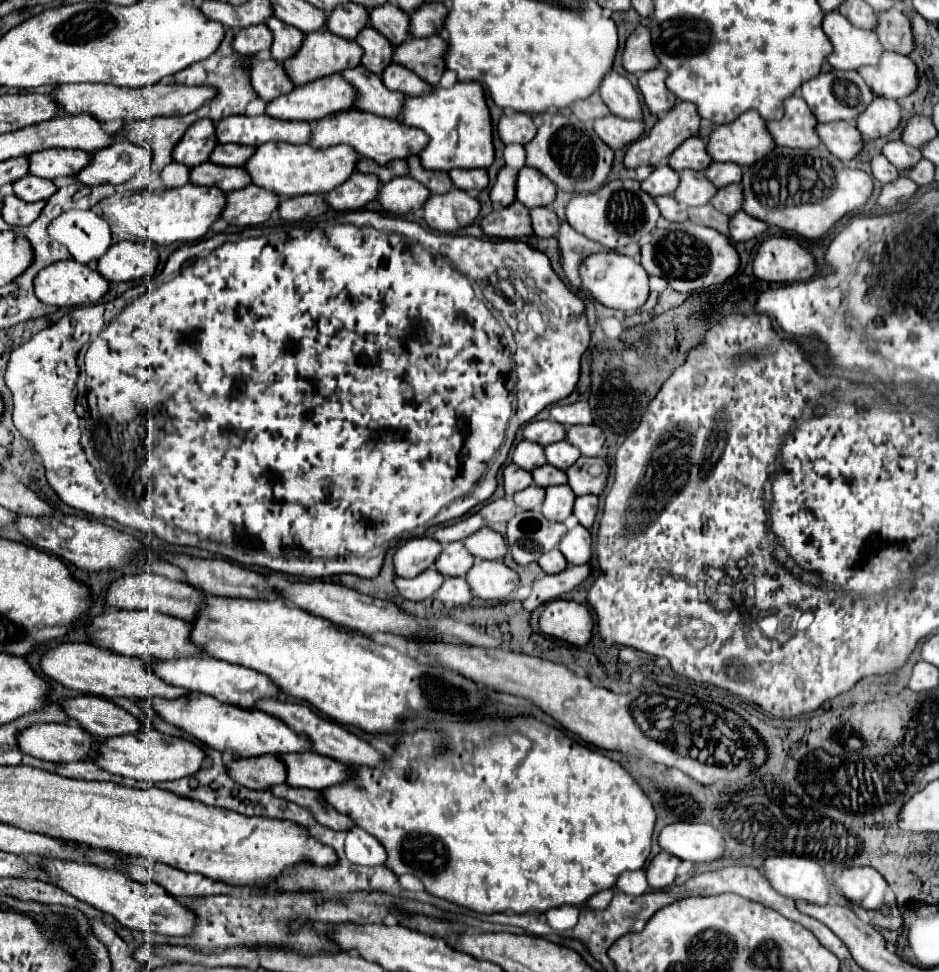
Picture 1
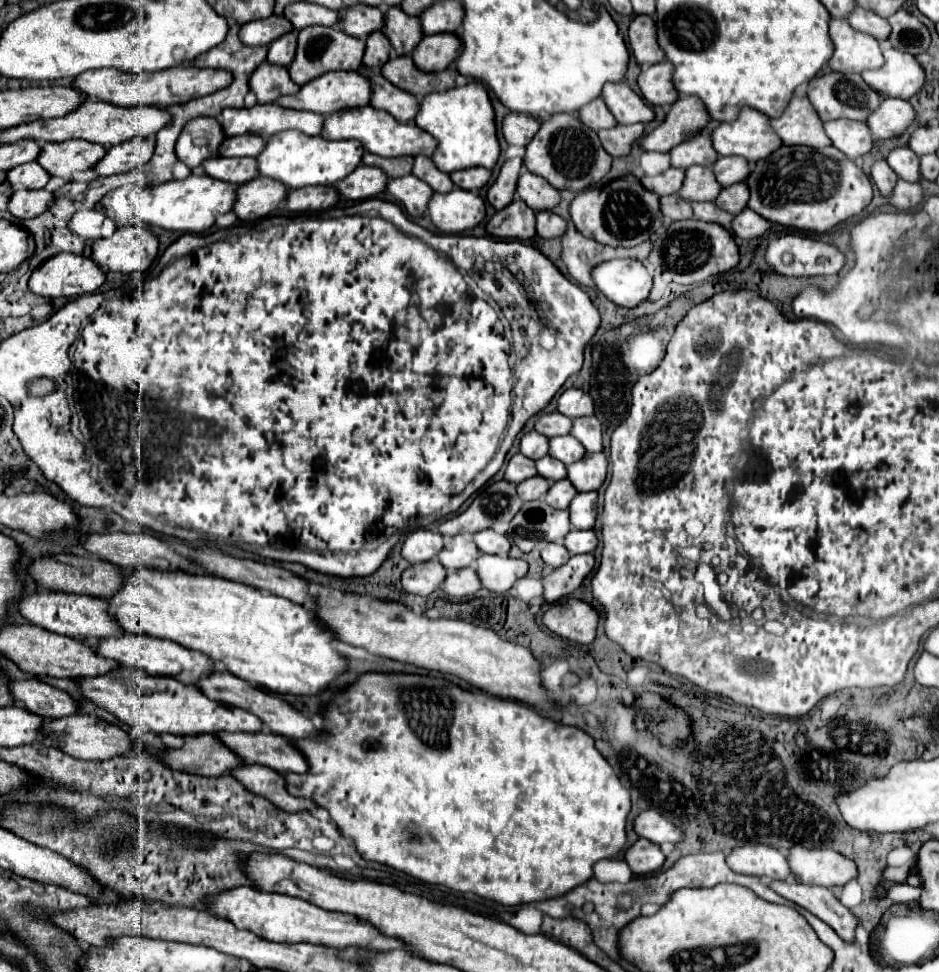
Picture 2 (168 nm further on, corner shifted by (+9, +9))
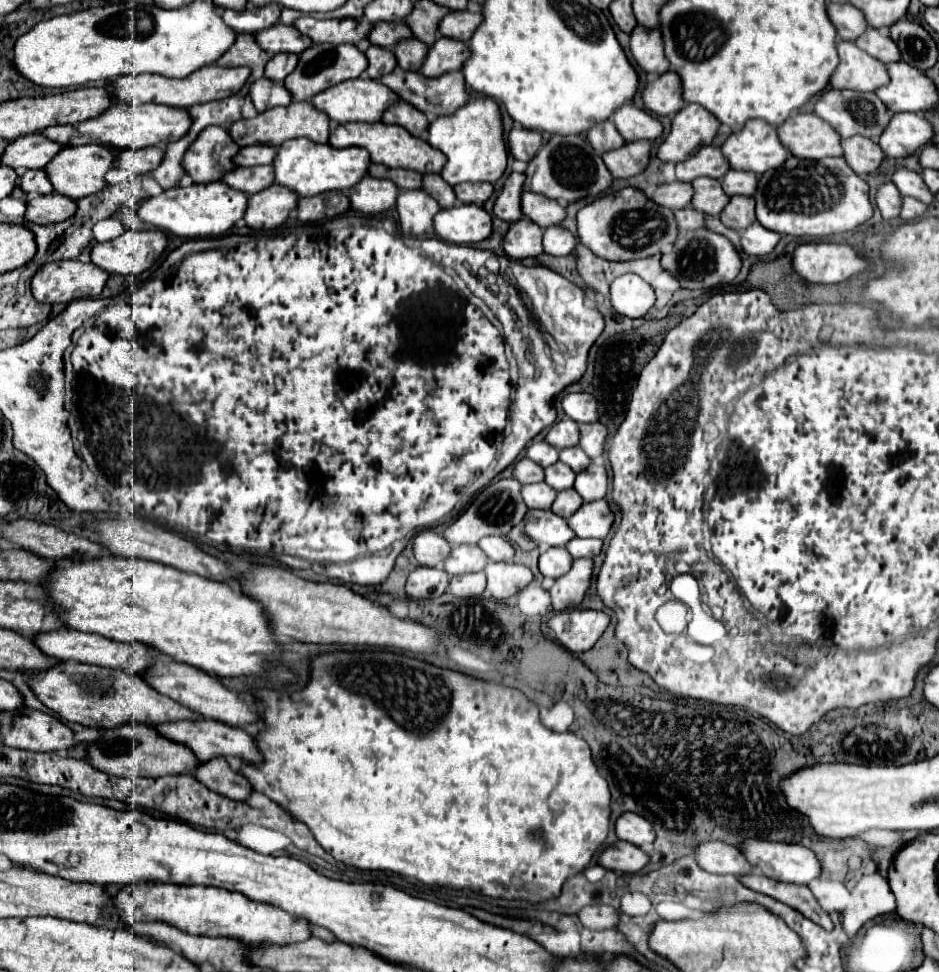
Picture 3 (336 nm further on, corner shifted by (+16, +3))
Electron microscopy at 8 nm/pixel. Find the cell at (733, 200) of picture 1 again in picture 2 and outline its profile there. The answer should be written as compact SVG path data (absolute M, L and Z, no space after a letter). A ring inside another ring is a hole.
M737 182L737 184L731 184L727 188L723 188L719 192L719 196L715 198L715 204L725 210L725 212L741 212L745 206L747 206L747 186L743 182Z

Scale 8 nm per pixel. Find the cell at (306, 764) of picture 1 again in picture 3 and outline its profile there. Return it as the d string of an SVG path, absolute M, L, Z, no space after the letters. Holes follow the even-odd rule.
M202 718L202 720L180 720L180 722L164 722L164 724L154 726L154 728L160 734L164 734L164 738L170 738L172 742L180 742L180 744L192 748L196 758L202 762L216 758L216 756L236 756L236 758L246 760L246 762L260 762L260 752L256 750L254 738L250 734L246 734L244 730L222 724L218 720L206 720L206 718Z

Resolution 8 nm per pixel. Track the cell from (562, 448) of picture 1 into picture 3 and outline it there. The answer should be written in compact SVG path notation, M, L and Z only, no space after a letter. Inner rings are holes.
M572 446L572 448L564 448L560 452L560 462L568 464L574 472L586 470L590 466L590 458L584 454L584 450L580 446Z

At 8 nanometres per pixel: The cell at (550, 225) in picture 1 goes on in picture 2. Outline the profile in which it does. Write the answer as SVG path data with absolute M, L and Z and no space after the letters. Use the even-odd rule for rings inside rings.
M541 210L537 212L537 236L541 238L559 238L563 234L563 228L567 226L567 222L553 214L551 210Z

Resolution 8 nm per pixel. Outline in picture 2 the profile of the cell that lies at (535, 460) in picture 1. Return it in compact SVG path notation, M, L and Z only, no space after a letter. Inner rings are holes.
M531 430L527 432L521 442L519 442L519 452L531 460L539 460L543 456L547 456L547 440L543 434Z

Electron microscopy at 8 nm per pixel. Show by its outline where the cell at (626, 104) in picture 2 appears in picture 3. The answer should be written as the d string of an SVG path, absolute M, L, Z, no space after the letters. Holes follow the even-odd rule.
M634 104L622 106L622 110L618 110L616 116L612 116L612 122L616 124L618 132L626 138L626 142L656 140L664 132L658 118L654 118L646 110L636 108Z

